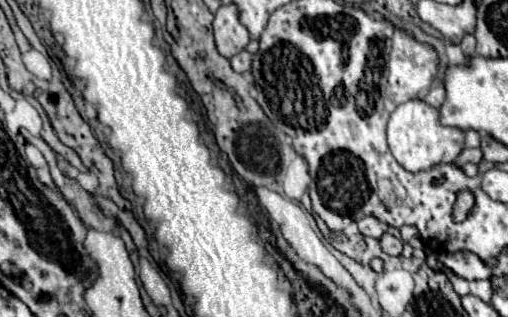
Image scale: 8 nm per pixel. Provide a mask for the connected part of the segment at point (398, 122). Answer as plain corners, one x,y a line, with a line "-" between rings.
412,99
396,107
388,121
388,145
394,159
406,171
424,171
438,163
452,163
464,147
464,131
454,127
442,127
438,121
438,109
426,105
420,99

